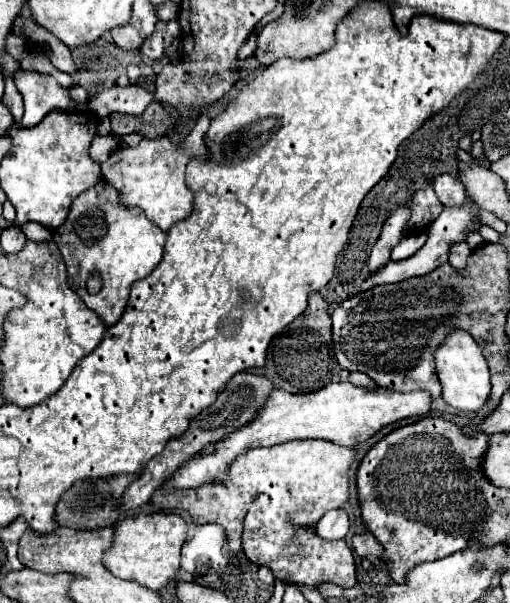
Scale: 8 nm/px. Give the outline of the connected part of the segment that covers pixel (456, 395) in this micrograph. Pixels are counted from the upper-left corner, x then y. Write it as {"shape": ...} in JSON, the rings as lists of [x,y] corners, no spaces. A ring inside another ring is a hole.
{"shape":[[[453,330],[435,350],[435,364],[437,364],[437,376],[441,380],[443,386],[443,400],[445,404],[449,404],[451,408],[457,410],[465,410],[465,412],[477,412],[489,392],[491,392],[491,384],[489,384],[489,366],[477,346],[477,342],[471,338],[469,332],[465,330]]]}

